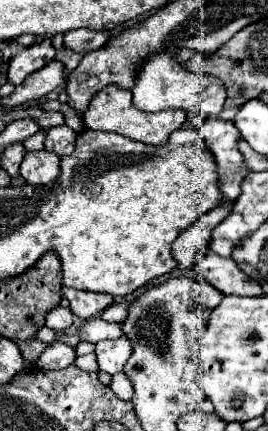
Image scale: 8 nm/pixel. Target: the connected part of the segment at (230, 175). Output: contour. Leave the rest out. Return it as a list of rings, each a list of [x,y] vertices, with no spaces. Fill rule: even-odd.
[[[207,118],[201,126],[201,134],[221,170],[221,192],[225,196],[223,202],[237,200],[237,196],[241,194],[241,182],[249,174],[249,168],[245,166],[243,156],[237,150],[241,132],[237,132],[233,120]]]

